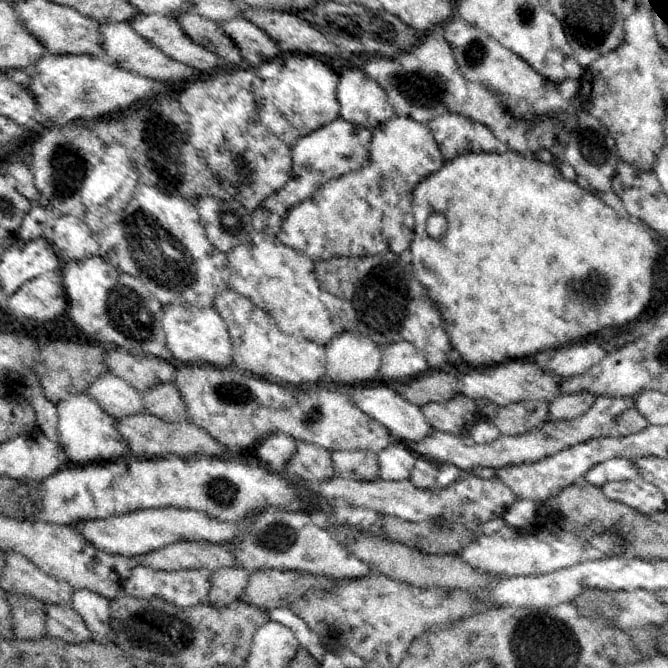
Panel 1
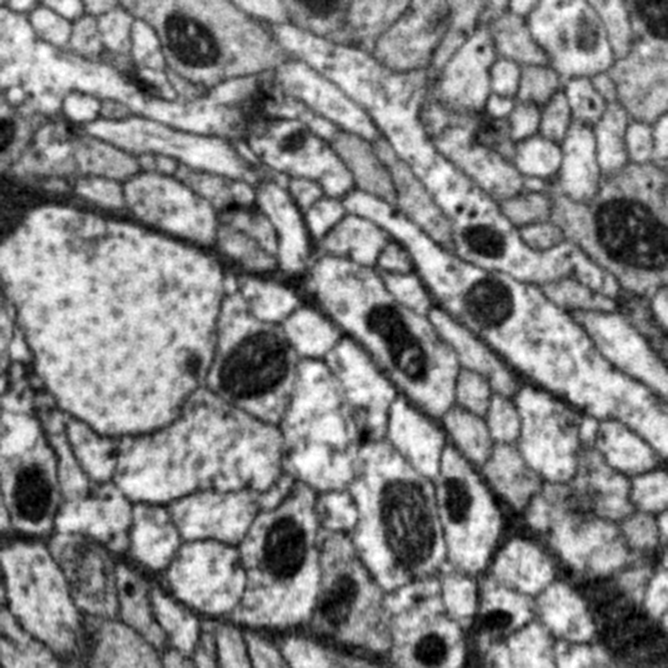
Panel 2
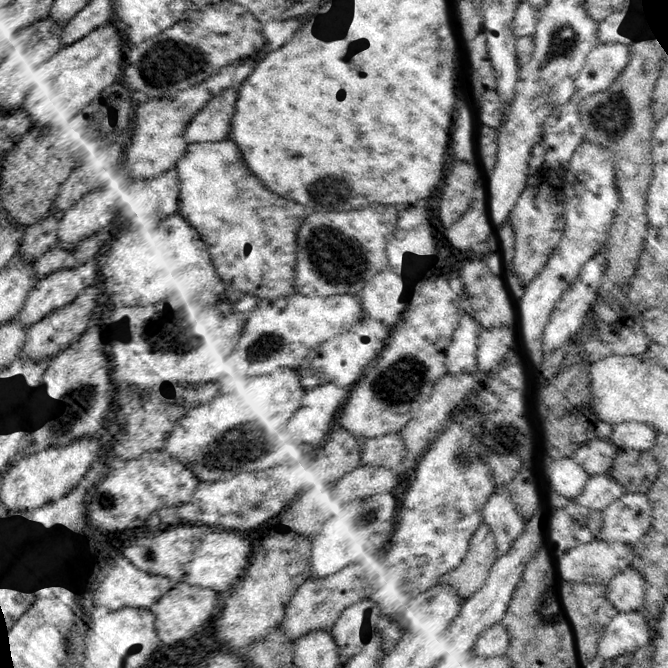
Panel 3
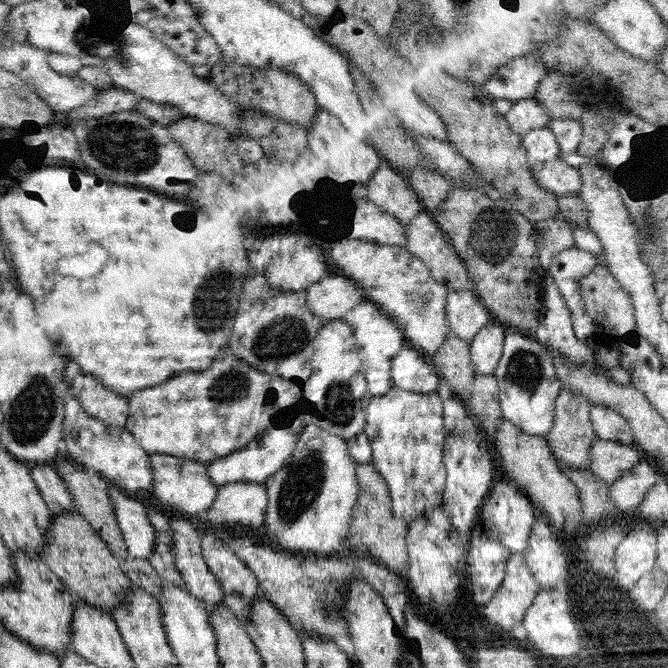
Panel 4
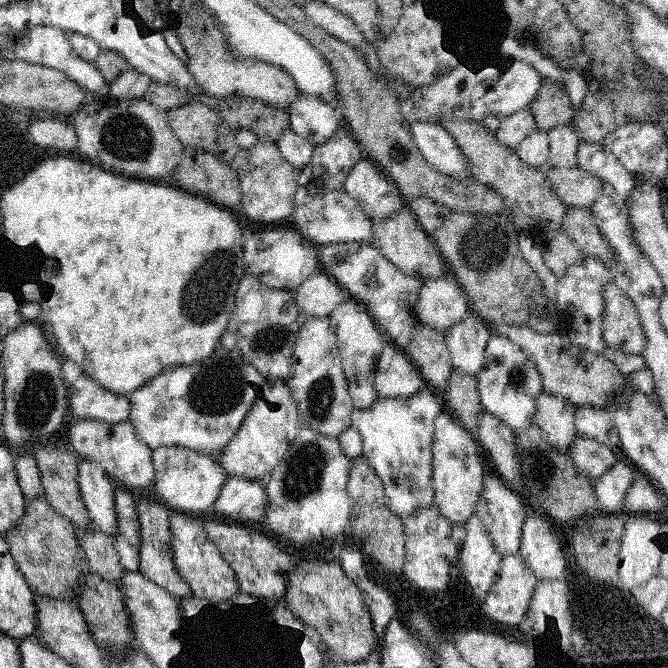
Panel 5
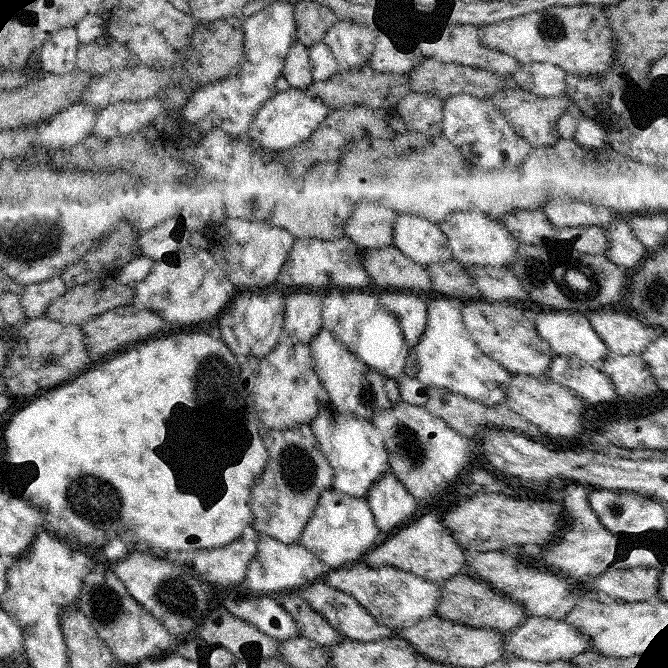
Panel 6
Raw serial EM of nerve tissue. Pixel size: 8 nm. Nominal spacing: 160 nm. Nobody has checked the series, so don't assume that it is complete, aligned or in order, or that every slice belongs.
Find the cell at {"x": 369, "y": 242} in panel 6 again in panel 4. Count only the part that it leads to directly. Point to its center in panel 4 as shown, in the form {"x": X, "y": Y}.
{"x": 466, "y": 316}

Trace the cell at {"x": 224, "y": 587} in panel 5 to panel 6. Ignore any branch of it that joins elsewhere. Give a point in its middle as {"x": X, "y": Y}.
{"x": 398, "y": 598}

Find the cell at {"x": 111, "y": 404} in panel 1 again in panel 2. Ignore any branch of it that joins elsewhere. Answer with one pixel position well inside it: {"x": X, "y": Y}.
{"x": 502, "y": 419}

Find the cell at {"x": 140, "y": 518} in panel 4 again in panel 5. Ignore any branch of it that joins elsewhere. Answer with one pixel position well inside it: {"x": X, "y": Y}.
{"x": 97, "y": 492}

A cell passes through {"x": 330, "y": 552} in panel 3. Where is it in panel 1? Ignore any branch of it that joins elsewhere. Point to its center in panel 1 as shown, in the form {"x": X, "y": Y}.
{"x": 88, "y": 433}

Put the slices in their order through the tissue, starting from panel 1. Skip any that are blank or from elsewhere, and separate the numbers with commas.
1, 2, 3, 4, 5, 6

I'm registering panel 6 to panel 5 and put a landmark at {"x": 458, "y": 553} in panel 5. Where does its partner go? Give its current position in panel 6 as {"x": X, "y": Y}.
{"x": 582, "y": 394}

